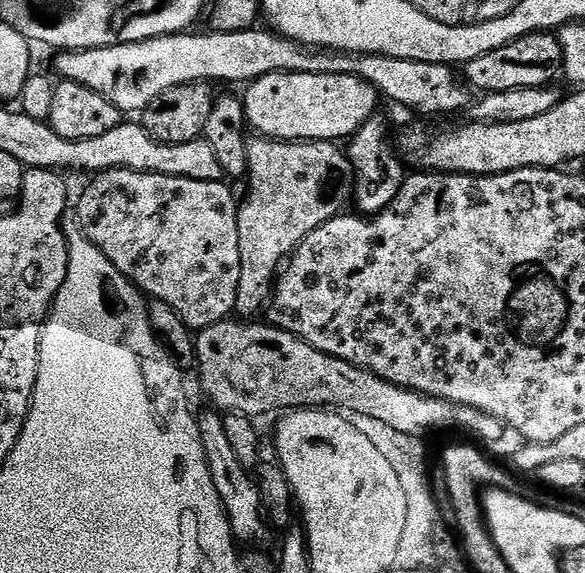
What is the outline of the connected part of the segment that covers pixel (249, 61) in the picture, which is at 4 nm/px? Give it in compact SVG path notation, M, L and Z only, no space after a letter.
M254 28L239 32L186 32L184 34L168 34L152 38L146 42L128 42L118 46L104 46L90 50L66 50L58 53L57 70L60 77L67 82L83 84L83 88L91 88L91 92L99 92L115 108L122 112L137 110L143 112L163 92L188 82L245 82L252 84L258 78L268 74L310 74L311 76L355 76L377 89L382 99L390 98L417 114L457 114L460 110L468 111L471 106L471 90L460 77L453 75L454 67L443 62L416 62L403 60L393 56L378 54L348 54L338 55L332 51L319 51L309 46L301 46L289 38L274 32L272 29Z

